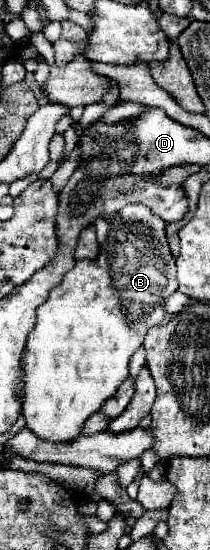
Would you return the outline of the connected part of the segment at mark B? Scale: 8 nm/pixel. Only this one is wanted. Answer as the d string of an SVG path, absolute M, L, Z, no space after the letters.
M128 204L116 218L96 220L100 254L96 260L78 260L62 282L50 292L48 300L36 310L34 330L28 334L22 354L22 386L18 398L26 428L48 442L72 442L82 434L84 422L116 394L128 378L130 356L142 346L146 332L166 318L164 300L178 288L174 256L168 248L164 222L152 218L140 204Z

